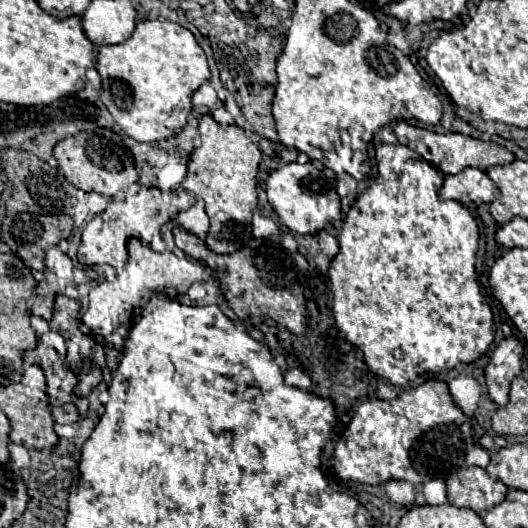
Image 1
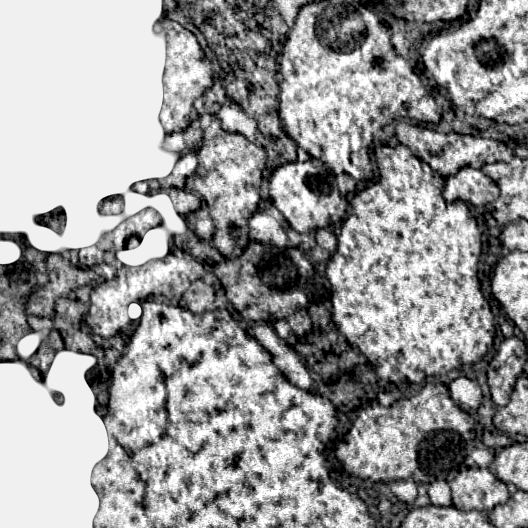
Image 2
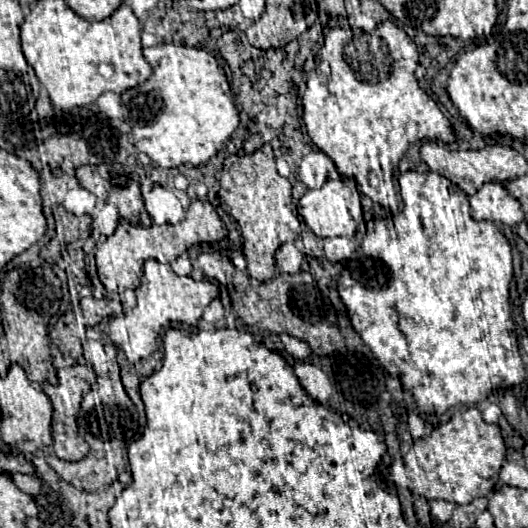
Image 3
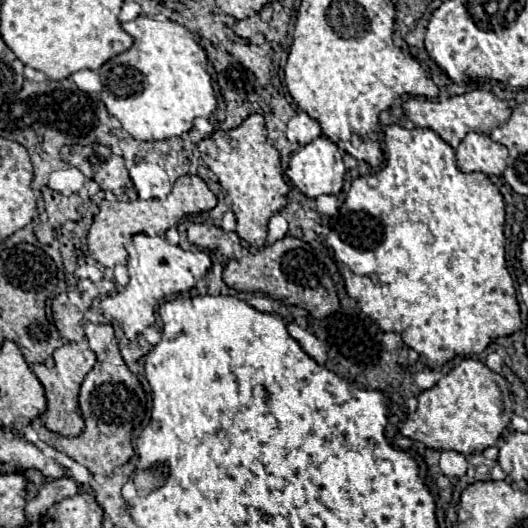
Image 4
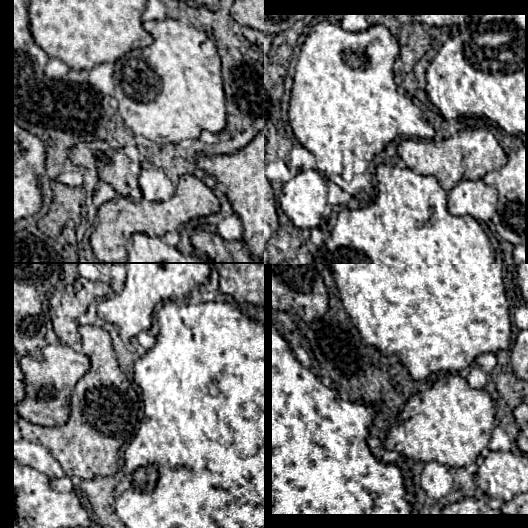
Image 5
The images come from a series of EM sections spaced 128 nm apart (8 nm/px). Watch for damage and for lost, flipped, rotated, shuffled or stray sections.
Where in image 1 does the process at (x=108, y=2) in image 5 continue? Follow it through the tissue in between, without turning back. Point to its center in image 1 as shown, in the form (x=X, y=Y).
(x=27, y=57)

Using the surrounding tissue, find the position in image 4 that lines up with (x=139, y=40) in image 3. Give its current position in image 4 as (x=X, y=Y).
(x=113, y=14)

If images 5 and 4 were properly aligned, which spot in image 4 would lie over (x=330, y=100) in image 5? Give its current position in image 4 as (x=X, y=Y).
(x=332, y=67)

